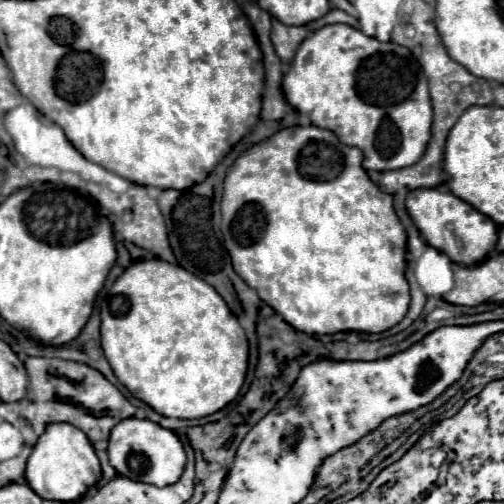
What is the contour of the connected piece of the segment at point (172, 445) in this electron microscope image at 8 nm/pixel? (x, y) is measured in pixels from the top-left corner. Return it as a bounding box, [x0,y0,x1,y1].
[107,418,187,488]

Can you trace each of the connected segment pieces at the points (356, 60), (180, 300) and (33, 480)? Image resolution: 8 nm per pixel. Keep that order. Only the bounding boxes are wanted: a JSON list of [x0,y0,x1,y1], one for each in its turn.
[[283,24,433,170],[101,258,249,420],[25,424,101,502]]

